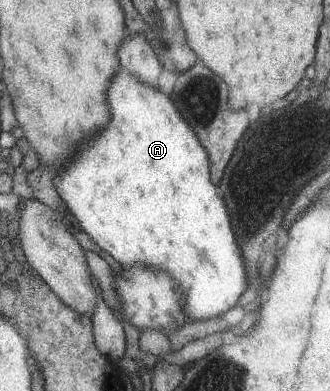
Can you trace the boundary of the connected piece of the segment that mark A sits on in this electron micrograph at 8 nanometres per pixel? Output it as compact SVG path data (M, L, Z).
M120 70L112 84L110 84L110 110L112 110L112 120L106 128L102 128L100 132L96 132L90 140L82 142L82 146L76 152L76 158L72 158L64 168L54 177L54 186L62 198L62 202L66 204L69 212L72 212L77 218L80 226L85 230L100 248L106 251L114 260L122 267L131 267L135 264L143 264L151 267L158 267L170 273L175 279L179 280L179 285L185 292L185 306L183 313L187 314L191 320L206 320L217 316L223 316L223 313L234 306L238 306L244 294L248 293L250 286L250 276L248 276L248 266L246 266L246 258L242 254L242 246L238 242L238 234L234 232L234 224L232 223L231 214L227 207L225 198L220 193L214 181L211 181L211 162L209 151L202 144L201 138L198 138L197 132L190 126L187 118L178 108L173 96L168 93L164 94L162 90L158 90L156 85L141 81L135 74L130 74L126 70Z

